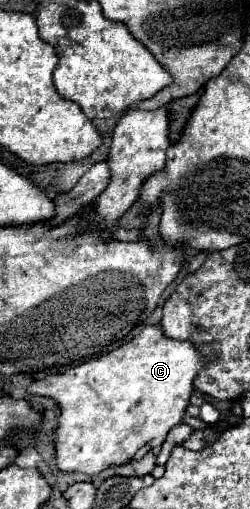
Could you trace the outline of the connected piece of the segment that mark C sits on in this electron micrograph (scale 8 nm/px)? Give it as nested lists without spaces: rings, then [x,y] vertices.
[[[146,326],[134,340],[122,344],[120,348],[108,352],[106,356],[88,360],[84,364],[72,366],[62,374],[50,374],[42,380],[36,380],[28,386],[28,394],[38,394],[52,398],[58,408],[58,426],[54,430],[54,448],[56,448],[56,466],[60,472],[82,472],[82,474],[100,474],[110,466],[120,466],[130,460],[140,460],[148,450],[162,446],[166,434],[172,426],[182,422],[186,406],[190,404],[192,380],[198,370],[206,364],[206,358],[198,354],[198,348],[192,342],[168,340],[160,326]]]

